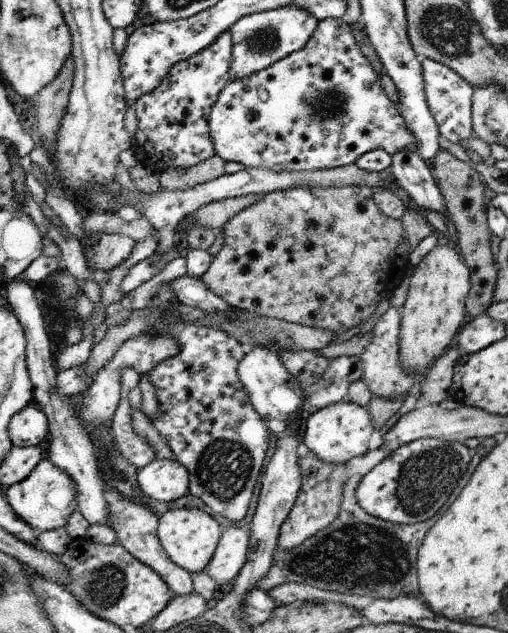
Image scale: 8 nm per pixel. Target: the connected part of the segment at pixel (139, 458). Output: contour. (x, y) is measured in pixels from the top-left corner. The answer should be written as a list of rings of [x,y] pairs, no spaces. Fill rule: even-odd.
[[[124,396],[118,403],[111,420],[112,434],[114,436],[114,449],[134,464],[138,469],[156,460],[157,456],[150,443],[144,437],[136,434],[132,426],[132,408],[128,398]]]

